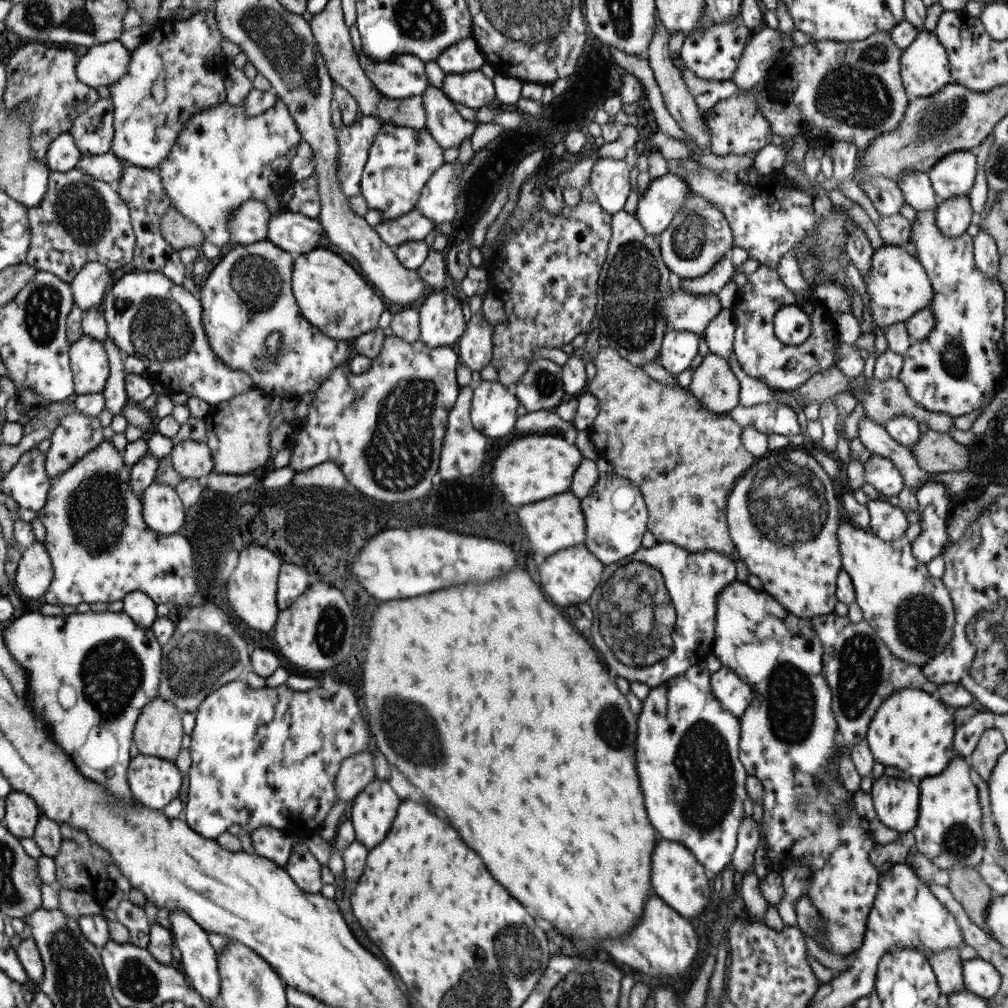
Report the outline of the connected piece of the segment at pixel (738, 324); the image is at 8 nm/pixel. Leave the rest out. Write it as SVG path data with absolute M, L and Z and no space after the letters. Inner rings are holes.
M759 265L757 270L752 272L746 278L746 283L737 288L736 299L737 304L732 304L731 306L735 323L732 351L736 356L742 372L746 376L765 383L770 389L777 389L779 392L785 392L804 384L813 374L820 373L826 368L834 366L834 359L836 358L835 343L838 341L836 330L834 329L834 321L826 311L814 310L809 304L807 304L807 299L801 301L798 297L795 297L794 294L791 294L779 280L776 271L769 267ZM789 305L795 305L802 308L810 322L809 336L805 341L798 345L783 344L773 332L773 315L782 306Z

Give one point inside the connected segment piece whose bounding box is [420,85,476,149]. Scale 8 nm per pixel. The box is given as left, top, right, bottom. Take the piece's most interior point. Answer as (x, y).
(445, 126)

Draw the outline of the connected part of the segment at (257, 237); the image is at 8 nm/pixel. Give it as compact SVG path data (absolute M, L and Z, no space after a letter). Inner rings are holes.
M246 200L232 210L228 220L229 235L232 244L247 245L257 241L266 241L267 223L270 213L262 202Z

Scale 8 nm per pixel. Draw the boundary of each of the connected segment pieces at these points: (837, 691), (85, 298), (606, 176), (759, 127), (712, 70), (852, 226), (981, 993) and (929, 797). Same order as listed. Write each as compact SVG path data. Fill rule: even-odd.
M833 613L809 619L821 644L822 675L829 685L830 708L838 728L839 744L851 748L864 739L878 706L894 691L909 687L936 697L937 684L929 682L920 667L891 655L877 633L863 620L851 623L847 616Z
M100 262L85 263L70 280L73 302L82 310L101 307L102 296L109 289L111 274Z
M598 158L593 164L588 177L588 187L596 196L597 204L609 214L619 212L627 200L629 192L629 171L630 166L623 160L613 160L613 158Z
M739 91L737 96L719 100L709 110L703 112L702 118L709 130L711 145L709 151L715 156L745 155L757 152L771 142L771 126L755 106L751 91Z
M738 14L733 20L691 30L684 37L679 56L696 77L710 81L731 80L733 71L737 68L738 58L753 32L743 24Z
M849 216L842 223L846 226L845 232L847 232L845 243L843 243L846 255L858 270L860 276L864 276L871 268L873 248L871 248L864 232Z
M979 958L962 962L962 986L975 996L991 998L1000 985L1000 974L989 962Z
M966 758L951 760L938 775L917 782L919 810L915 826L910 830L919 854L937 868L974 867L982 860L984 833L981 832L981 809L977 789L972 781Z

